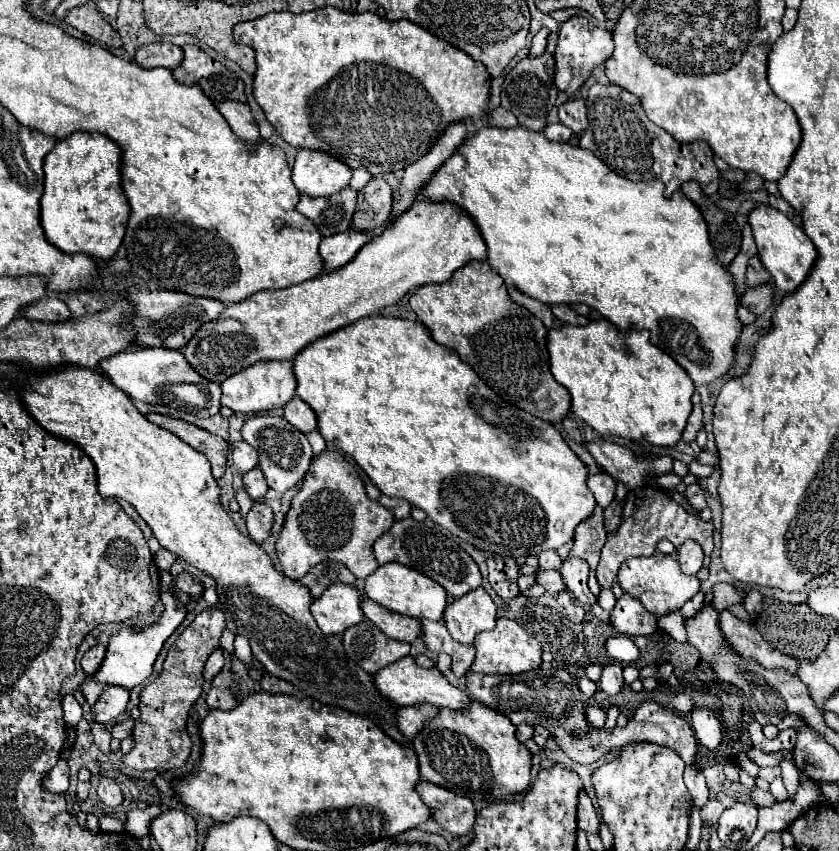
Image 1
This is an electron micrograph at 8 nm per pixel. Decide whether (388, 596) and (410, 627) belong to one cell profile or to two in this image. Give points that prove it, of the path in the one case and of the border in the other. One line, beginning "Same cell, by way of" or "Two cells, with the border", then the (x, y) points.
Two cells, with the border (365, 597), (396, 614), (421, 619)

